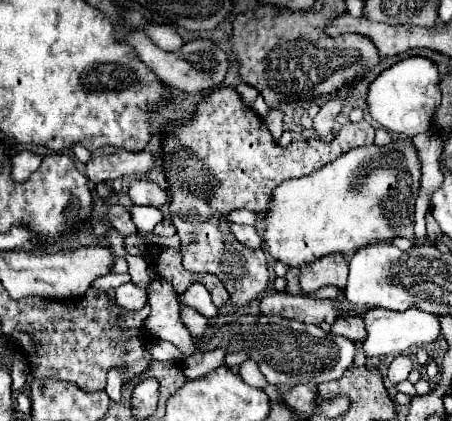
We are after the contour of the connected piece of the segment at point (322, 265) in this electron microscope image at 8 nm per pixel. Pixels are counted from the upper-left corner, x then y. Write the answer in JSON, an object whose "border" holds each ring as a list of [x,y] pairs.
{"border":[[[338,253],[324,255],[300,267],[300,287],[304,289],[304,293],[314,293],[326,285],[344,287],[346,277],[348,277],[348,263]]]}

